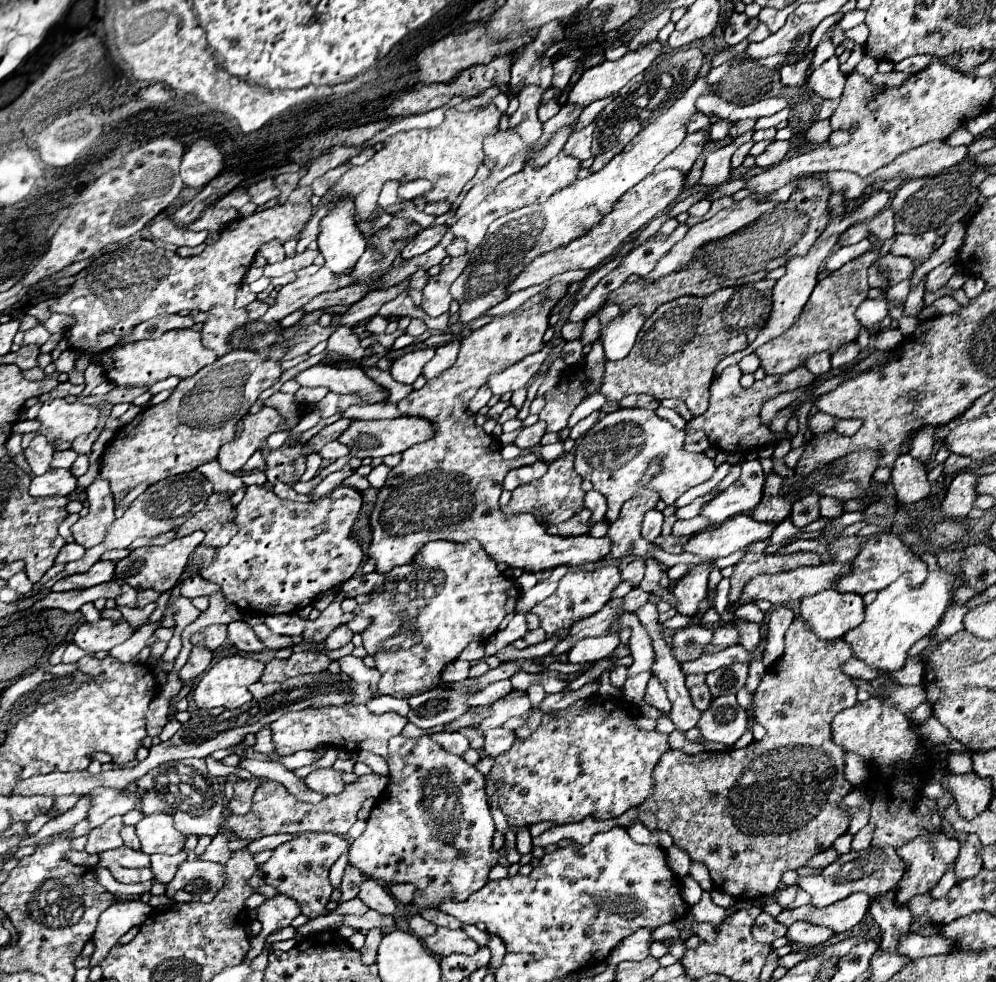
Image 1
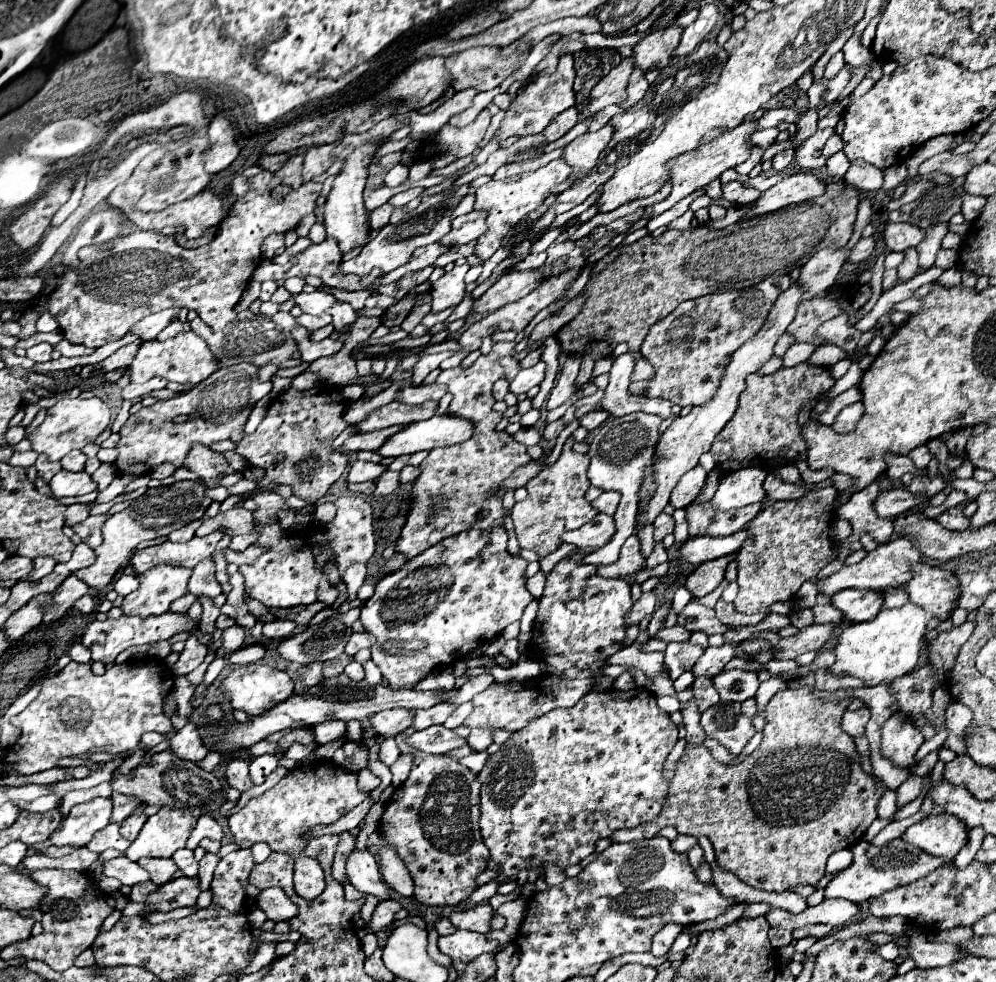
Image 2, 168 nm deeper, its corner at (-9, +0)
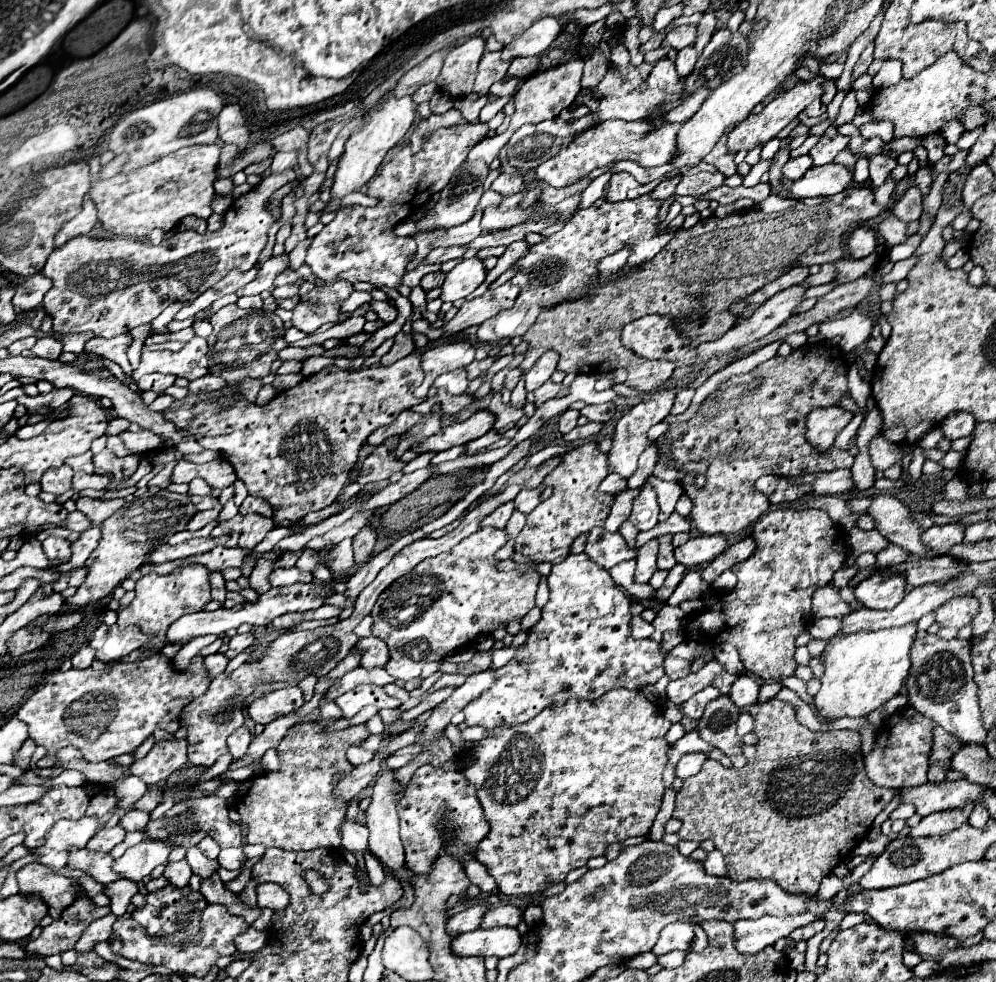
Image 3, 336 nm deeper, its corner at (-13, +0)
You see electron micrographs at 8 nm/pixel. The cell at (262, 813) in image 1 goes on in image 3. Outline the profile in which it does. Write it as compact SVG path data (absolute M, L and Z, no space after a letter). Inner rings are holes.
M312 714L304 716L304 722L292 724L276 746L280 768L252 776L244 792L242 782L238 786L234 802L238 814L242 816L242 824L248 826L246 842L284 850L338 848L346 804L332 794L332 776L340 771L350 774L352 765L346 757L347 750L351 746L359 746L370 735L364 726L350 726L326 733L320 718L314 718Z

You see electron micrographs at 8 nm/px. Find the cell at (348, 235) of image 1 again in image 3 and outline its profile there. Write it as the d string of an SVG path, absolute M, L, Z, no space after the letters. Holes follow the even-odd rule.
M388 96L380 110L372 110L366 116L368 116L368 122L358 126L358 130L354 130L354 134L346 142L344 154L340 156L338 170L334 176L334 186L332 186L334 200L338 200L350 192L356 192L360 186L364 186L376 174L386 152L394 144L398 144L402 140L402 136L408 132L408 128L412 126L412 122L416 118L416 104L412 102L410 96L404 96L400 100L396 100L394 96Z

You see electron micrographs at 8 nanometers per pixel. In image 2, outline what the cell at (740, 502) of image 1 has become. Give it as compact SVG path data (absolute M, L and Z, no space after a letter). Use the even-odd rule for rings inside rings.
M768 474L766 480L764 480L764 492L766 492L766 500L768 502L776 502L776 500L802 498L806 494L806 488L804 486L796 486L796 484L786 484L778 476Z

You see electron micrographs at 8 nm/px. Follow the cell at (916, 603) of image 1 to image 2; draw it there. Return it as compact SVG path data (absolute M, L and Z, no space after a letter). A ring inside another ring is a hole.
M906 602L900 608L892 610L880 610L880 614L866 624L852 624L848 626L840 638L838 646L834 650L836 662L830 668L834 676L840 672L848 672L850 676L862 678L868 686L876 686L880 682L892 682L894 678L900 678L914 670L920 658L920 650L926 644L926 624L934 618L930 610L916 606L912 602Z

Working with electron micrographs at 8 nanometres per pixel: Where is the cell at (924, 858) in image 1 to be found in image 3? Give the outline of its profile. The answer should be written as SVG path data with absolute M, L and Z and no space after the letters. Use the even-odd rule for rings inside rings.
M962 806L962 810L946 810L946 812L938 812L938 814L930 814L924 816L920 820L918 826L914 826L910 830L910 836L942 836L948 834L950 830L962 826L964 822L968 822L968 816L972 812L974 806Z

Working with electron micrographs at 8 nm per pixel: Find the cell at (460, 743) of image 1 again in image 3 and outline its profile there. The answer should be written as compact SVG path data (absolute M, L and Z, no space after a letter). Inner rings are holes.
M406 746L406 748L400 748L400 750L396 750L388 760L386 760L386 766L390 768L390 770L398 770L398 768L402 768L404 764L408 764L418 752L420 752L422 748L420 746Z

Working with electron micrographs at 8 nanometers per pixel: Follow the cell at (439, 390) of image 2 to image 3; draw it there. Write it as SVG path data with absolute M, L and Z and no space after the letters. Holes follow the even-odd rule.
M458 368L454 372L446 372L442 376L438 376L438 380L434 382L436 388L446 388L450 394L462 394L468 388L468 378L466 378L466 370Z

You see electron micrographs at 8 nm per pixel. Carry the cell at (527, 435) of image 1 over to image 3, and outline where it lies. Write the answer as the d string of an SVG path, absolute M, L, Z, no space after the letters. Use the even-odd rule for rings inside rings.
M566 410L562 416L560 416L560 432L562 434L566 434L566 432L570 432L574 426L576 426L576 420L578 420L578 416L580 416L580 412L578 410Z

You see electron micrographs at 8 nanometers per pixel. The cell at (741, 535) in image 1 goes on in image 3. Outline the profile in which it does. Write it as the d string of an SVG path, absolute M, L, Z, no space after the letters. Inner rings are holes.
M696 536L688 540L686 544L674 548L674 556L678 564L684 564L686 568L700 566L712 562L718 554L722 554L728 548L728 542L724 536Z

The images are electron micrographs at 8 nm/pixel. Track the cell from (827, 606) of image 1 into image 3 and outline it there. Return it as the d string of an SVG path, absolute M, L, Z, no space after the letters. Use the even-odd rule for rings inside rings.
M884 566L866 580L862 580L854 588L854 594L866 608L890 610L904 598L904 586L906 580L898 578L898 574L886 574Z

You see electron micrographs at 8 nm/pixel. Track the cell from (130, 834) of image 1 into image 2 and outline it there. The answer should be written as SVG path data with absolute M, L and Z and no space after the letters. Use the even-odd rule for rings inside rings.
M136 812L136 814L128 816L128 818L122 822L120 834L132 842L132 840L136 840L136 836L138 836L138 832L142 830L144 822L146 822L146 816L144 816L144 814L140 814L140 812Z

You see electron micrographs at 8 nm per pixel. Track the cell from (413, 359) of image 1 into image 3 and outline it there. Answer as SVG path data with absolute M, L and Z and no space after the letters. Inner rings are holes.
M456 340L456 342L446 342L438 344L434 348L428 348L422 354L422 370L424 370L424 382L418 386L416 396L424 398L428 394L428 388L434 384L434 380L450 370L468 366L474 360L476 348L470 342Z

